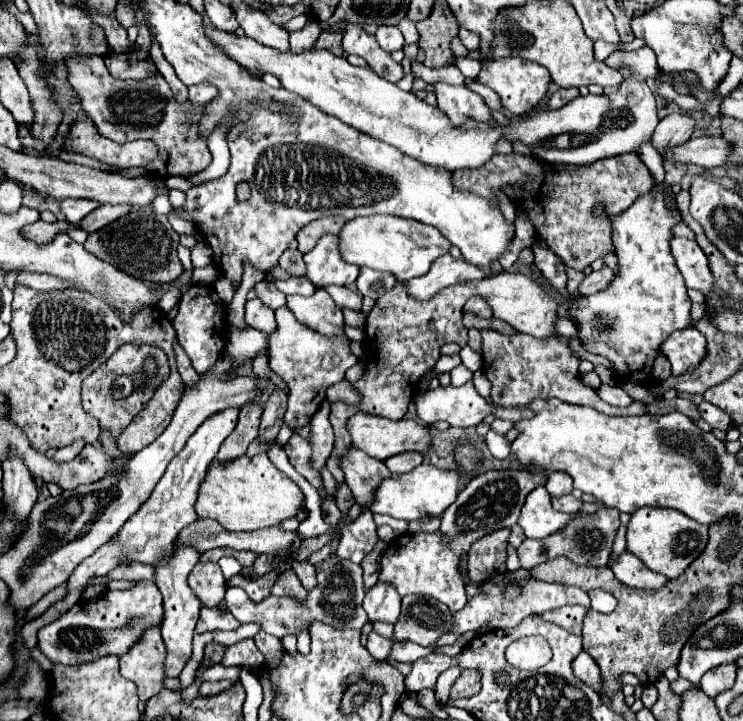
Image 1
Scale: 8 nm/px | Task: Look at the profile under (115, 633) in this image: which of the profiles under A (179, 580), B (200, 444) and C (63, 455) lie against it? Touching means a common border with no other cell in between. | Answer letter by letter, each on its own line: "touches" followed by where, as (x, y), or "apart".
A: touches (161, 602)
B: touches (50, 623)
C: apart

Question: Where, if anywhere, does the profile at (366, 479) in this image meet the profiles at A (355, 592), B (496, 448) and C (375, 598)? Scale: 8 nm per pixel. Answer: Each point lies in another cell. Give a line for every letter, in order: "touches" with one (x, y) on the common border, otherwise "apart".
A: apart
B: apart
C: apart

